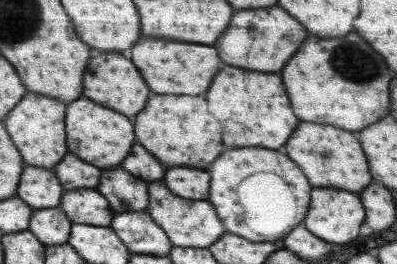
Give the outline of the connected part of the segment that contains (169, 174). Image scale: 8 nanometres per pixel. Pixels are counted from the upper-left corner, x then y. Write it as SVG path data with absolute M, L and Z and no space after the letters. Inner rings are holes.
M170 168L164 174L166 188L186 200L206 200L208 196L208 174L192 168Z

